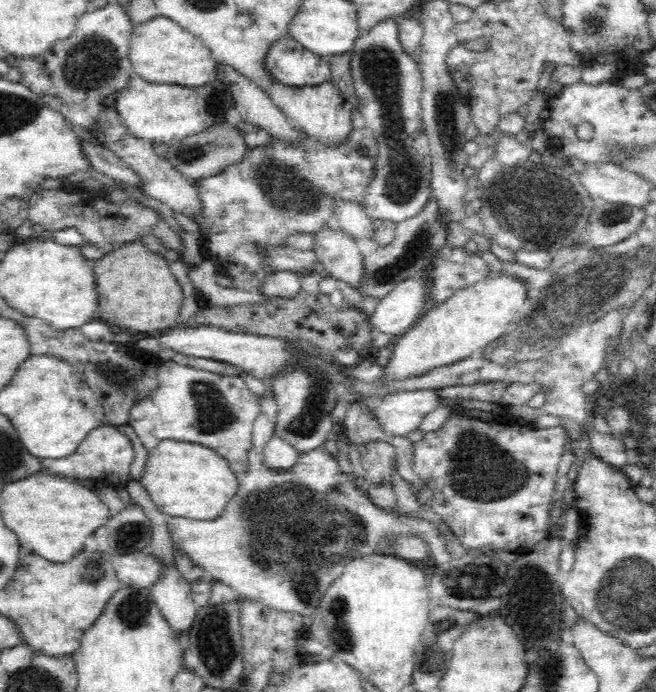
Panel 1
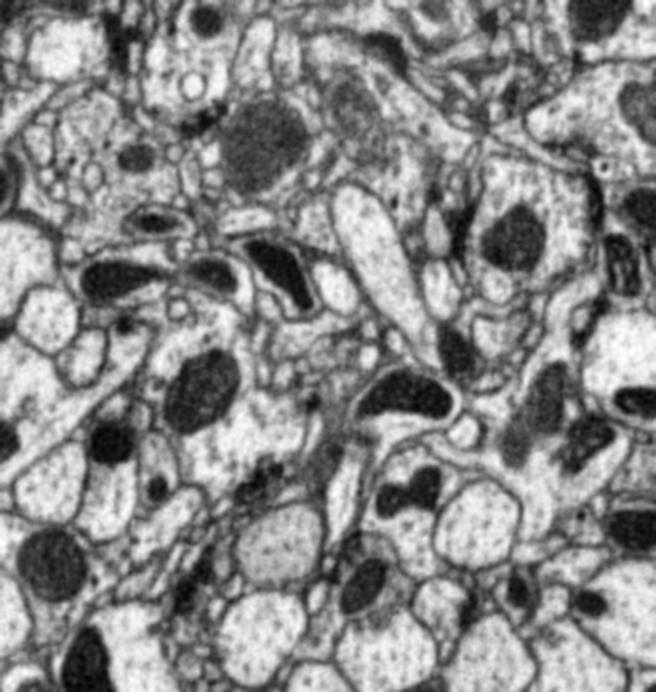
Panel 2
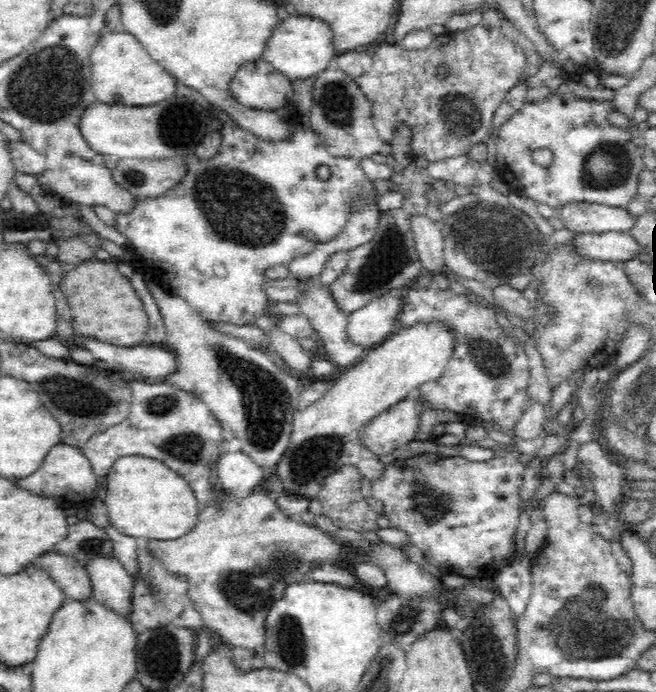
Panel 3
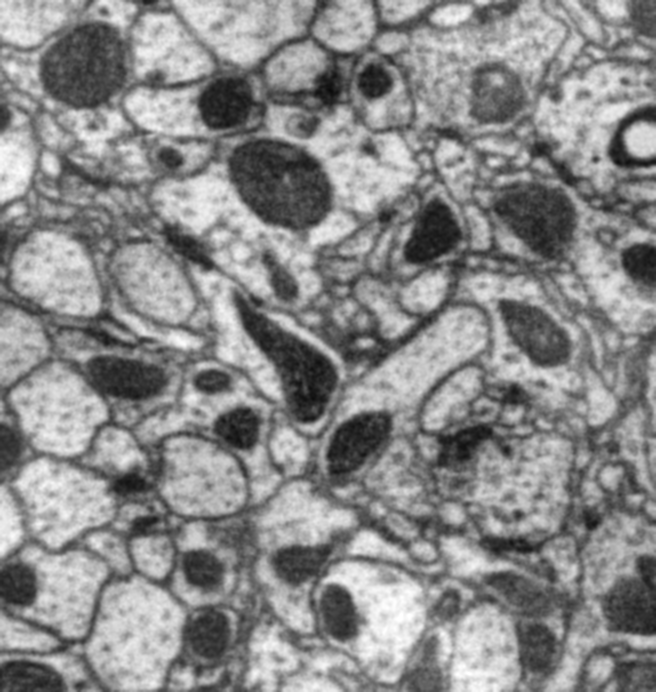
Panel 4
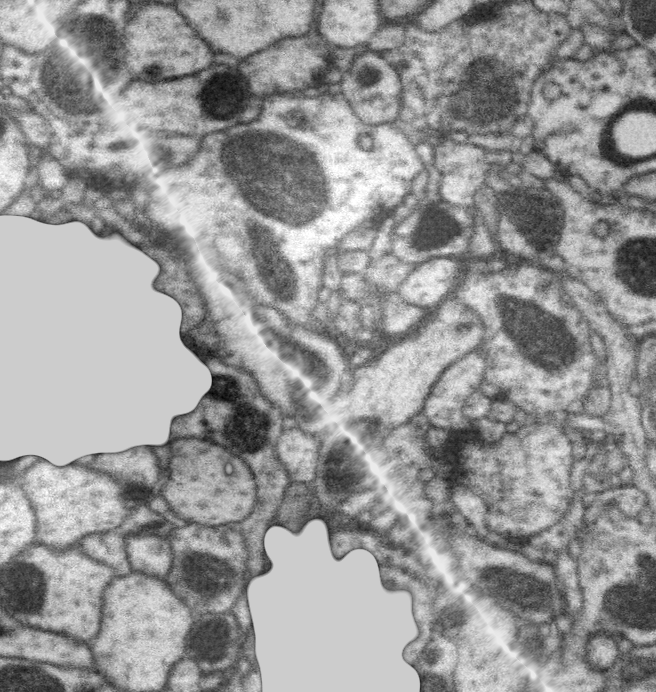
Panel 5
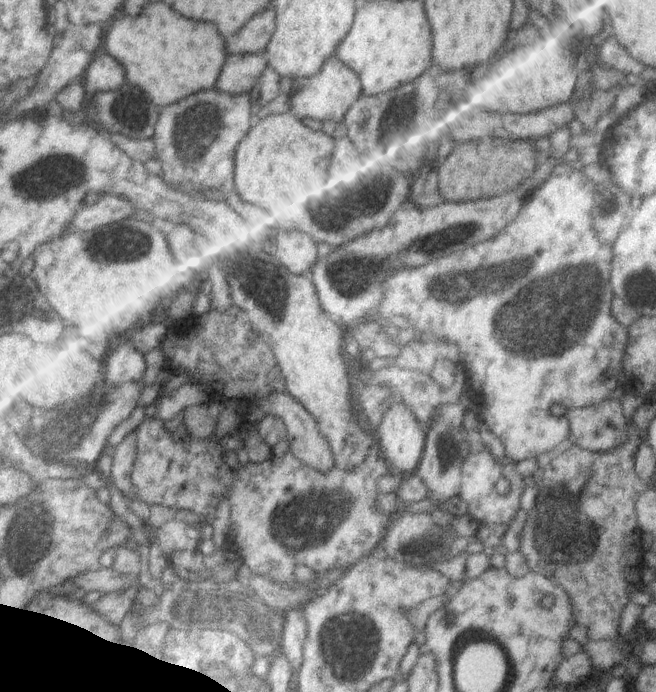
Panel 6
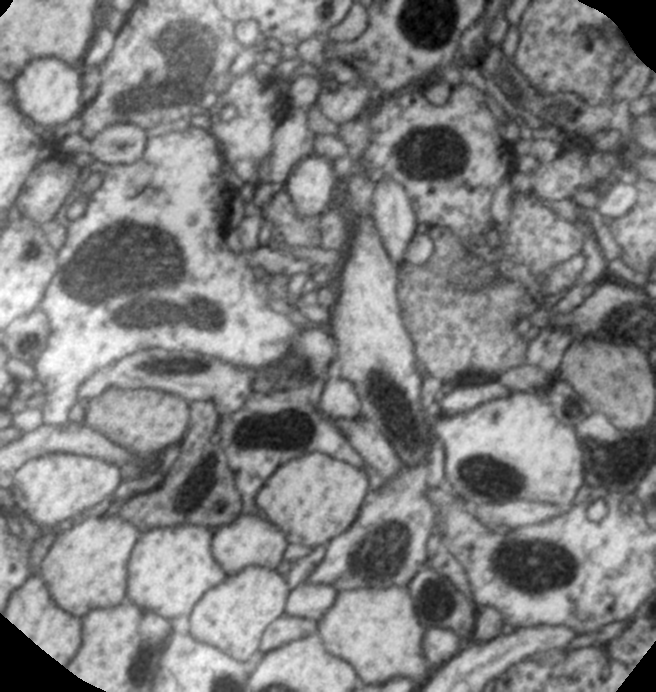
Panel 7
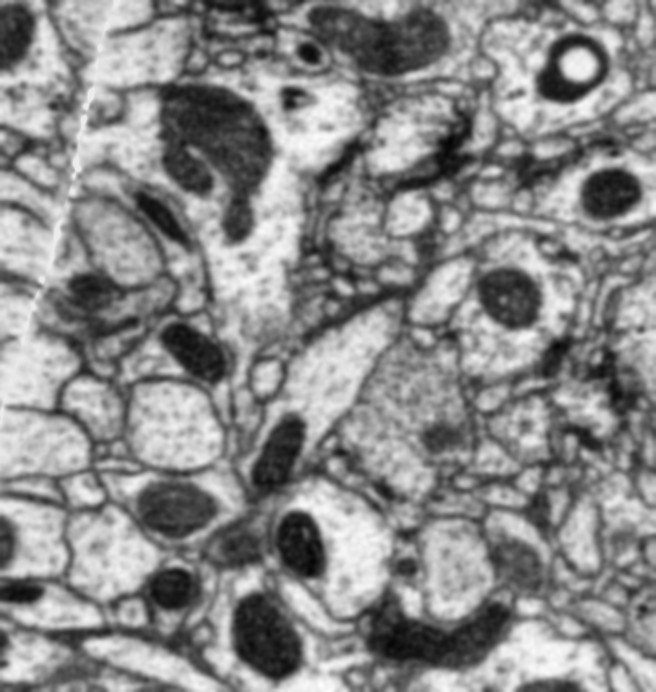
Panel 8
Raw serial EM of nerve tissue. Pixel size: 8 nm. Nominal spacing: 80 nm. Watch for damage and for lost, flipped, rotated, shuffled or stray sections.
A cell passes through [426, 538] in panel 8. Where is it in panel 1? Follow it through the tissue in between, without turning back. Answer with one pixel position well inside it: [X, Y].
[488, 666]

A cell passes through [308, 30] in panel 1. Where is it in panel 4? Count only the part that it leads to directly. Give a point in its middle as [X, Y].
[348, 22]

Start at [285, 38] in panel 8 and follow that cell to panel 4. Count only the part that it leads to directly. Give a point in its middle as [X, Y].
[380, 95]

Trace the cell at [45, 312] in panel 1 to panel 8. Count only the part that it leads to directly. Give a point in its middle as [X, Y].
[6, 238]

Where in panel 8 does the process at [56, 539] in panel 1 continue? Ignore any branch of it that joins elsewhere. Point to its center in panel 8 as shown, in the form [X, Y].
[26, 443]

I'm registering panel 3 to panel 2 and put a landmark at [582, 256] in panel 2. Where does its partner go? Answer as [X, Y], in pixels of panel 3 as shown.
[427, 567]

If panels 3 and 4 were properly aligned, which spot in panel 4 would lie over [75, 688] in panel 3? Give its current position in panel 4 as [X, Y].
[125, 669]

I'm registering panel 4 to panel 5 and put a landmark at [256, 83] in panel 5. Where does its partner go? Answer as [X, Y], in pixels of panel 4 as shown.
[260, 89]

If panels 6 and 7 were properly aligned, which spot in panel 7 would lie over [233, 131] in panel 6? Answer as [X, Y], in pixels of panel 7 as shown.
[346, 544]

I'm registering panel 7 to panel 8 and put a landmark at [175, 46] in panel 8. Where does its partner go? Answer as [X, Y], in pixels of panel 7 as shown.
[31, 242]

